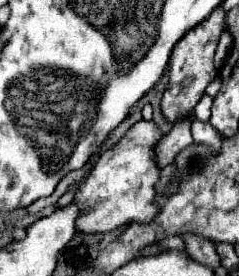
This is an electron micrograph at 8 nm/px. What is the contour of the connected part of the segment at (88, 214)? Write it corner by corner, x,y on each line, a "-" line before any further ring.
140,120
118,144
114,144
114,148
102,152
96,168
92,168
88,178
78,186
72,200
80,208
80,216
76,220
78,232
98,234
116,230
128,222
148,224
154,220
154,214
158,214
158,208
154,206
154,184
158,182
160,168
154,162
152,148
160,136
162,134
154,122

